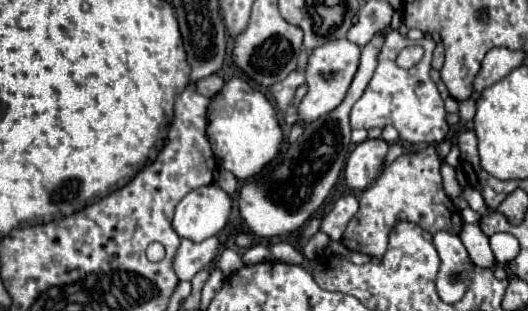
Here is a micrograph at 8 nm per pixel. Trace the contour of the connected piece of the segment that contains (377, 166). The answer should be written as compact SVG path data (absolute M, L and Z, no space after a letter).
M365 139L357 143L345 165L345 179L351 189L365 189L379 175L389 143L385 139Z

